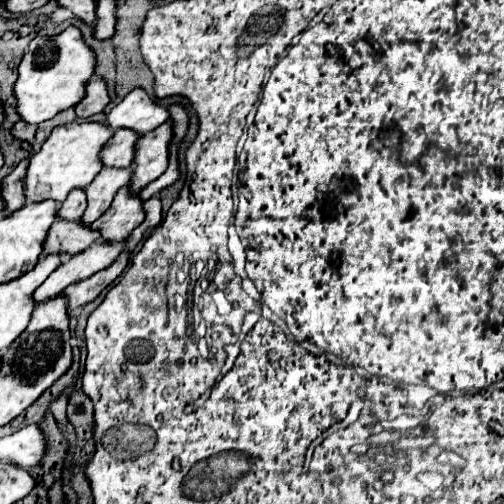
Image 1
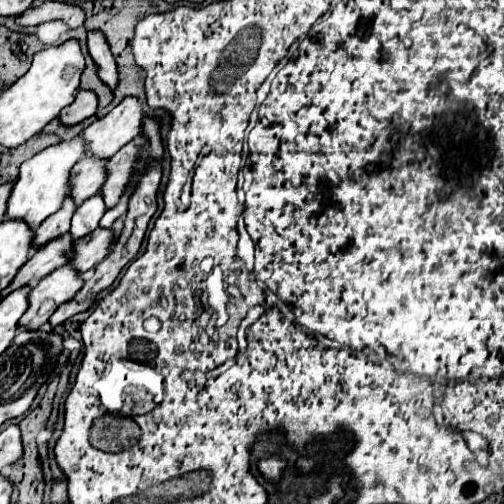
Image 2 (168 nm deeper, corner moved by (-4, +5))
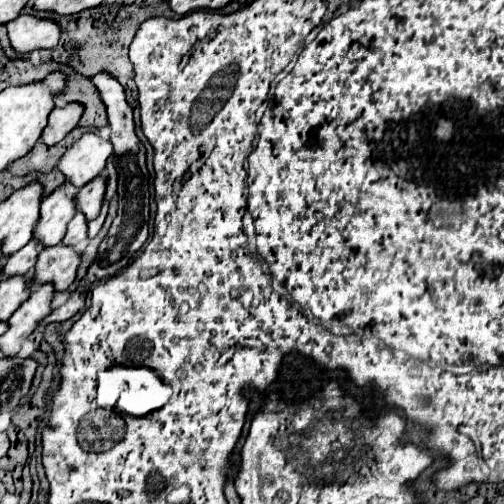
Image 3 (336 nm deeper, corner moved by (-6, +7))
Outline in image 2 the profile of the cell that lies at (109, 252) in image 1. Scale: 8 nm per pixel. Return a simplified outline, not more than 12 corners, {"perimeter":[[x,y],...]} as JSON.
{"perimeter":[[58,267],[30,291],[18,327],[40,329],[82,287],[80,273]]}

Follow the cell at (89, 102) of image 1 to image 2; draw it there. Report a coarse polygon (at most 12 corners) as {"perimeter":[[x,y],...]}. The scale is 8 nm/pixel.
{"perimeter":[[78,91],[74,103],[58,117],[72,127],[96,113],[92,91]]}

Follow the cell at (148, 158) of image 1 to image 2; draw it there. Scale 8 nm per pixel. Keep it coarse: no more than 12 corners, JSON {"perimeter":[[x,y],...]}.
{"perimeter":[[142,137],[124,145],[106,163],[102,199],[114,207],[132,177]]}

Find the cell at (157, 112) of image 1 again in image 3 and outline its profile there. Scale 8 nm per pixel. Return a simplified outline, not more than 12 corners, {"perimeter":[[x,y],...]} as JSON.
{"perimeter":[[88,131],[56,167],[80,187],[106,167],[114,149]]}

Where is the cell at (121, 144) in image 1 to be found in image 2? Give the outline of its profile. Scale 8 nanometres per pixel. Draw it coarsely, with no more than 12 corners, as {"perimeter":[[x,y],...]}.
{"perimeter":[[82,157],[70,171],[70,197],[80,207],[106,179],[106,159]]}

